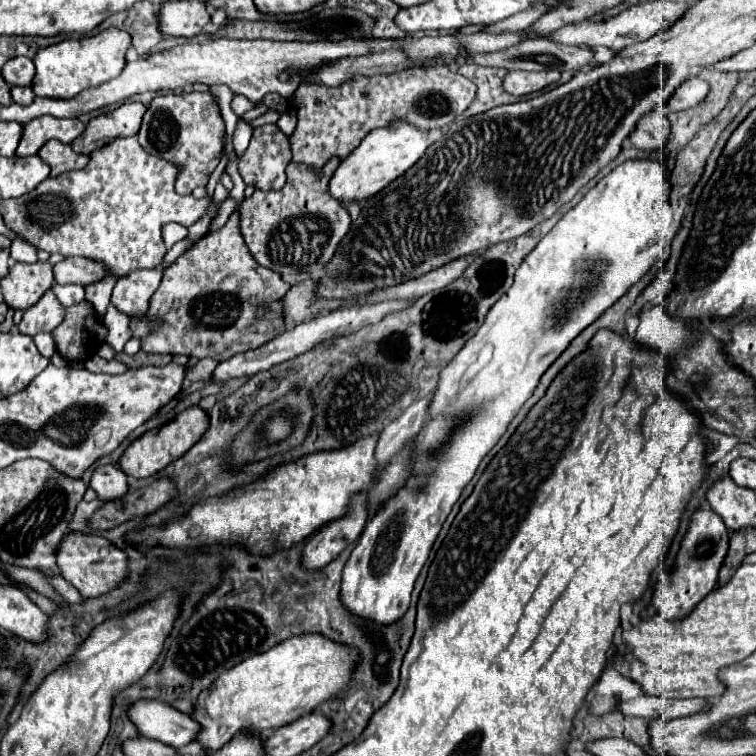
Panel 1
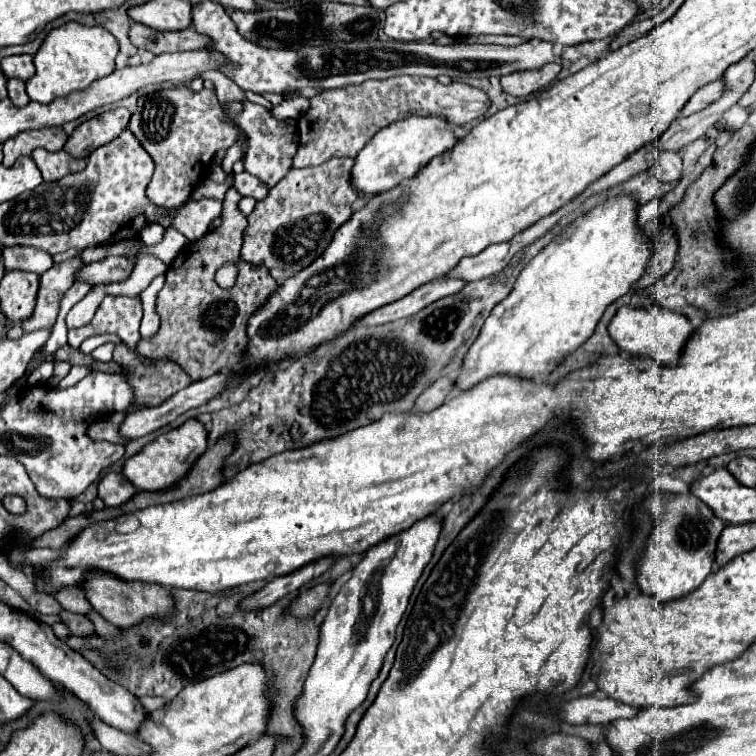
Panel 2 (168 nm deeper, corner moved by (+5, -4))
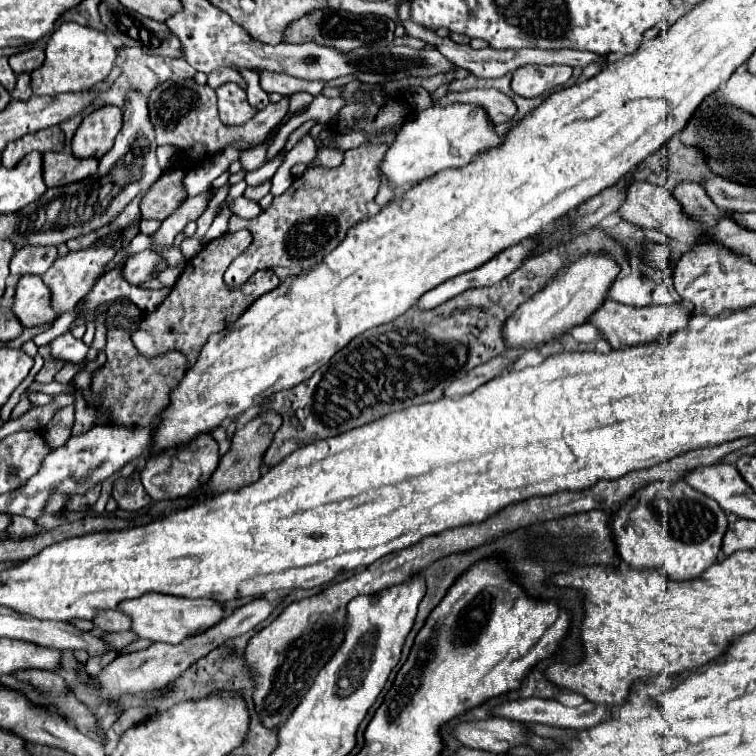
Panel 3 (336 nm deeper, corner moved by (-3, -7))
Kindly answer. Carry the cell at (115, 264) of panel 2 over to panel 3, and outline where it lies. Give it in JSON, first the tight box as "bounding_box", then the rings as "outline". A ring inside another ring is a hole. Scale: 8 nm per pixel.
{"bounding_box":[123,250,167,284],"outline":[[[145,250],[139,254],[133,254],[125,268],[123,268],[123,276],[129,284],[143,284],[151,278],[157,278],[157,274],[161,270],[167,268],[167,260],[163,258],[161,252],[153,252],[153,250]]]}

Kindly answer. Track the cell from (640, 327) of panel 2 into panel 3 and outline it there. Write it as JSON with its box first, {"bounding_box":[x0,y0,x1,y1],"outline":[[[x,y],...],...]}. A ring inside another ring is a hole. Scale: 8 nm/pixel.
{"bounding_box":[587,300,689,350],"outline":[[[607,300],[607,302],[603,302],[603,304],[597,308],[597,312],[591,314],[591,318],[589,318],[587,322],[593,324],[593,326],[597,326],[599,332],[603,332],[603,336],[605,336],[605,340],[611,344],[611,348],[619,350],[619,348],[627,348],[627,346],[651,342],[651,340],[659,338],[661,332],[675,332],[675,330],[687,326],[687,322],[689,322],[689,312],[687,312],[687,308],[681,306],[681,304],[635,308],[635,306],[619,304],[619,302],[615,302],[615,300]]]}

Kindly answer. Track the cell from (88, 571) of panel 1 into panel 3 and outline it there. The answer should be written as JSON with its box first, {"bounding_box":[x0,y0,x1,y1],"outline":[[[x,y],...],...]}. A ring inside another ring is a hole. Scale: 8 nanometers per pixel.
{"bounding_box":[121,596,225,644],"outline":[[[143,596],[143,600],[129,600],[121,608],[125,614],[133,618],[133,632],[139,638],[149,638],[153,642],[167,642],[167,644],[179,644],[187,636],[195,636],[205,632],[207,628],[213,628],[225,618],[225,608],[221,602],[215,600],[183,600],[177,596]]]}

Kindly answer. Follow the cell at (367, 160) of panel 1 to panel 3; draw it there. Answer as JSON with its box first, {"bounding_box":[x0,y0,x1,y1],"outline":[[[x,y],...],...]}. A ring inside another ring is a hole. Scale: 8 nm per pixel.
{"bounding_box":[381,102,503,186],"outline":[[[453,102],[447,106],[431,106],[419,112],[419,118],[407,118],[407,124],[397,132],[395,142],[387,150],[381,174],[385,174],[395,186],[407,182],[421,182],[447,168],[461,168],[477,158],[481,152],[497,148],[503,138],[493,130],[487,112],[475,104]]]}

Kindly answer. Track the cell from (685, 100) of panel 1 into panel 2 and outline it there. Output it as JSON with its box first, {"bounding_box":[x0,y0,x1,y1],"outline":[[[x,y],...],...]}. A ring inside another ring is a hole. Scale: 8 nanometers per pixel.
{"bounding_box":[681,79,723,117],"outline":[[[719,79],[719,81],[711,81],[709,85],[705,85],[705,87],[701,87],[687,103],[685,103],[685,107],[681,109],[681,117],[687,117],[687,115],[691,115],[691,113],[695,113],[695,111],[699,111],[699,109],[705,109],[711,101],[715,101],[715,99],[719,99],[719,93],[723,91],[723,81]]]}

